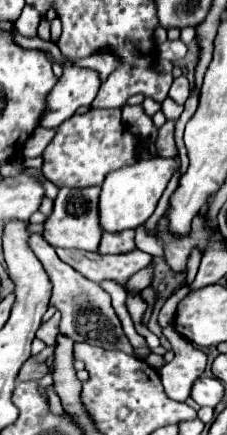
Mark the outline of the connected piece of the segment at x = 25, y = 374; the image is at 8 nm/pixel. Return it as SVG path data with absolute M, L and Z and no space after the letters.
M49 345L35 357L31 357L20 369L18 374L19 381L39 381L45 373L49 372L49 367L45 365L45 360L49 355L53 355L55 345Z

